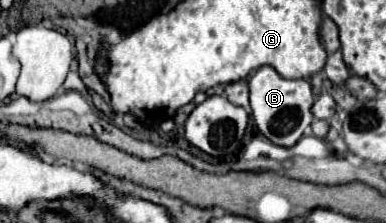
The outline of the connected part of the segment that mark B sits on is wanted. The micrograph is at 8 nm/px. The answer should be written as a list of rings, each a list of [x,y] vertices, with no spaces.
[[[261,67],[249,79],[249,99],[251,113],[257,129],[273,143],[291,147],[303,137],[305,129],[311,125],[311,105],[313,93],[307,79],[285,79],[273,67]]]

